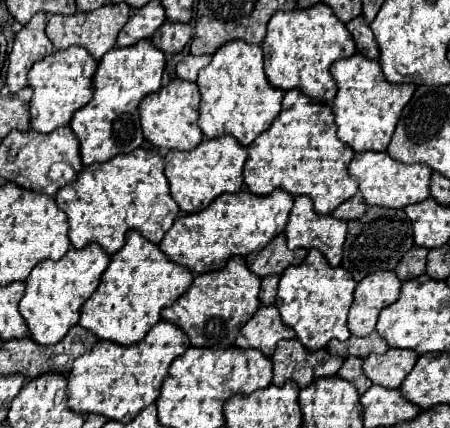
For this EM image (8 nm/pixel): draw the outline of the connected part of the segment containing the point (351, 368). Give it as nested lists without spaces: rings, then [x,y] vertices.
[[[350,356],[350,358],[344,360],[342,368],[338,370],[338,376],[340,376],[342,380],[352,382],[352,384],[356,386],[358,394],[364,394],[364,392],[372,386],[372,382],[370,382],[370,380],[364,376],[364,372],[362,372],[362,360],[360,360],[360,358],[354,358],[354,356]]]

